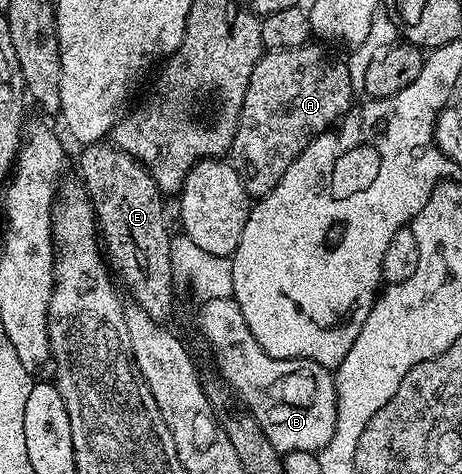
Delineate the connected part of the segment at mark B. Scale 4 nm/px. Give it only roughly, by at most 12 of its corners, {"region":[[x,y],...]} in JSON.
{"region":[[204,300],[219,379],[281,454],[320,453],[336,381],[258,346],[235,300]]}

